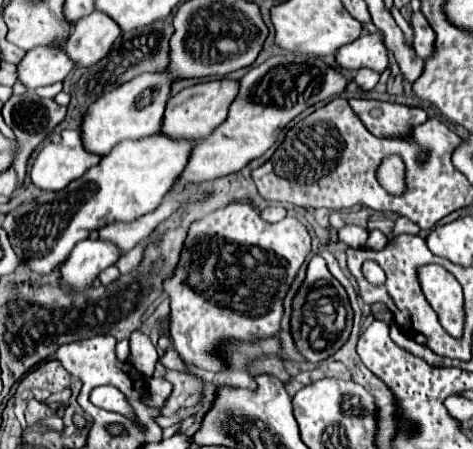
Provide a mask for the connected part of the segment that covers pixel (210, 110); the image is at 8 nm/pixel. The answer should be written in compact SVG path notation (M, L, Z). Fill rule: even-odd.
M214 79L214 81L204 81L182 89L180 93L168 99L168 105L164 111L164 123L158 133L170 139L186 139L196 143L202 141L226 119L228 107L236 97L236 93L238 93L238 81L232 81L232 79Z

